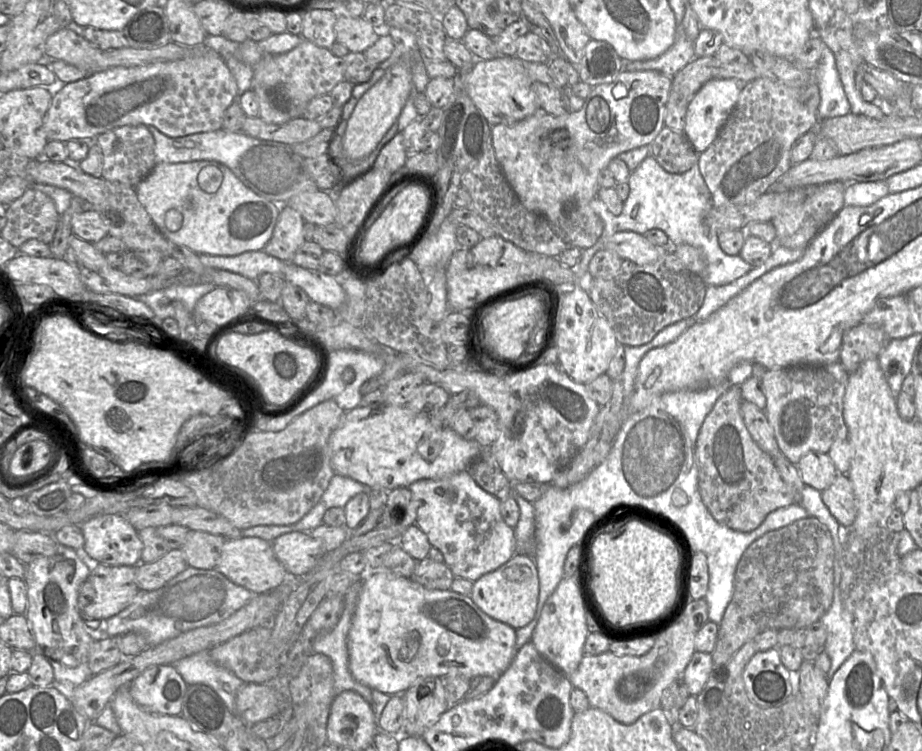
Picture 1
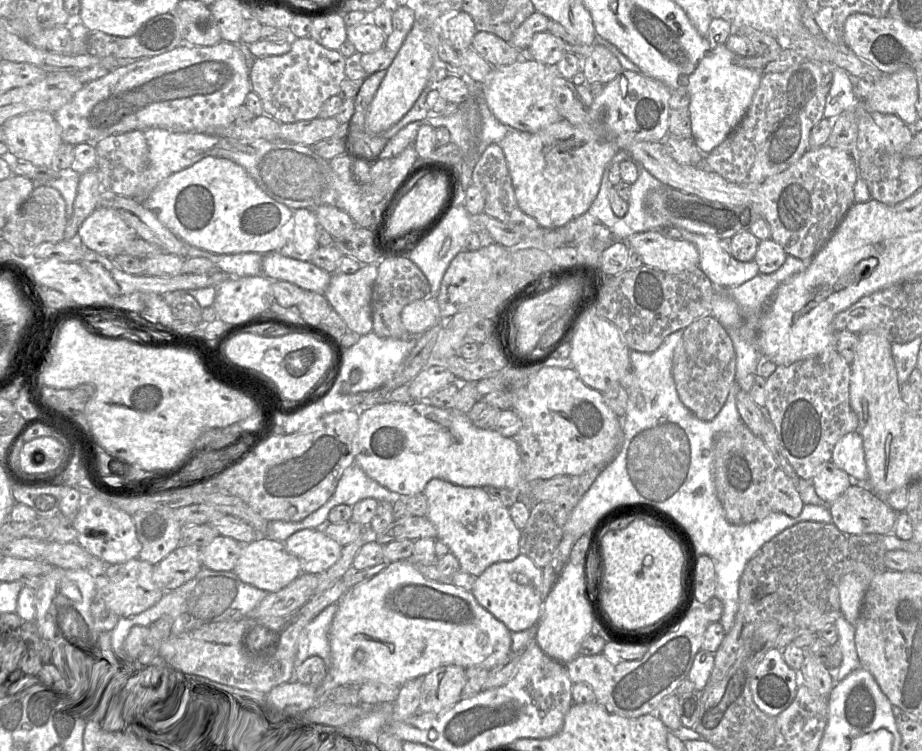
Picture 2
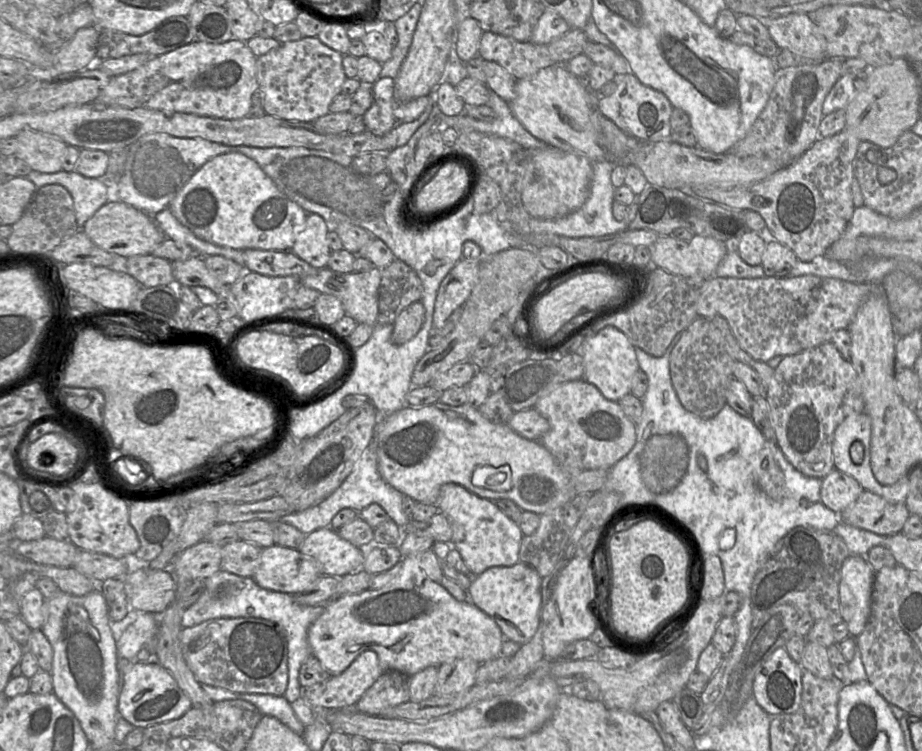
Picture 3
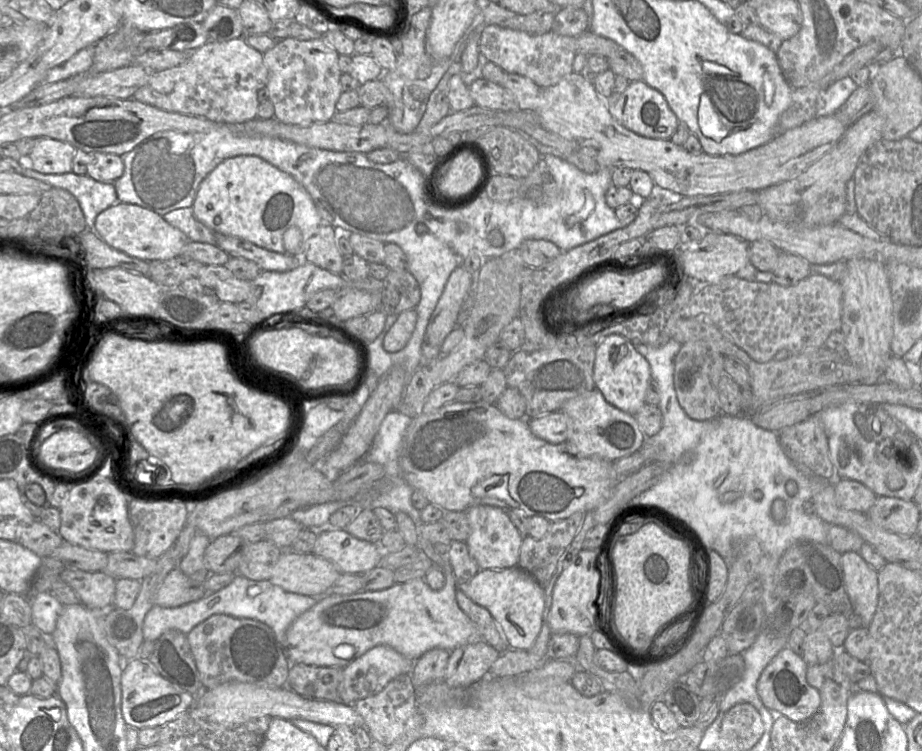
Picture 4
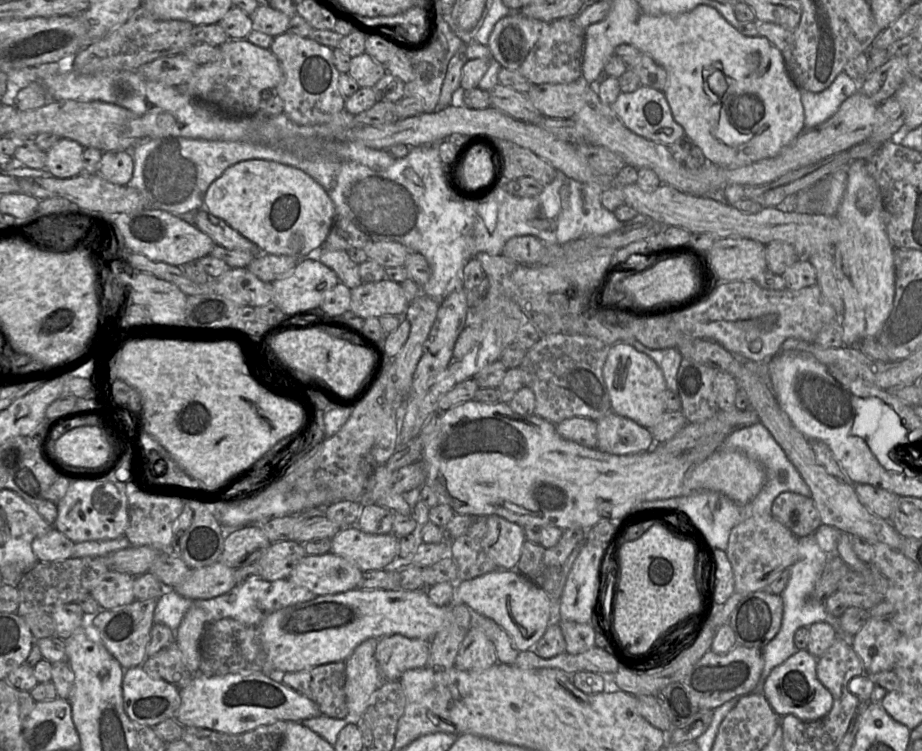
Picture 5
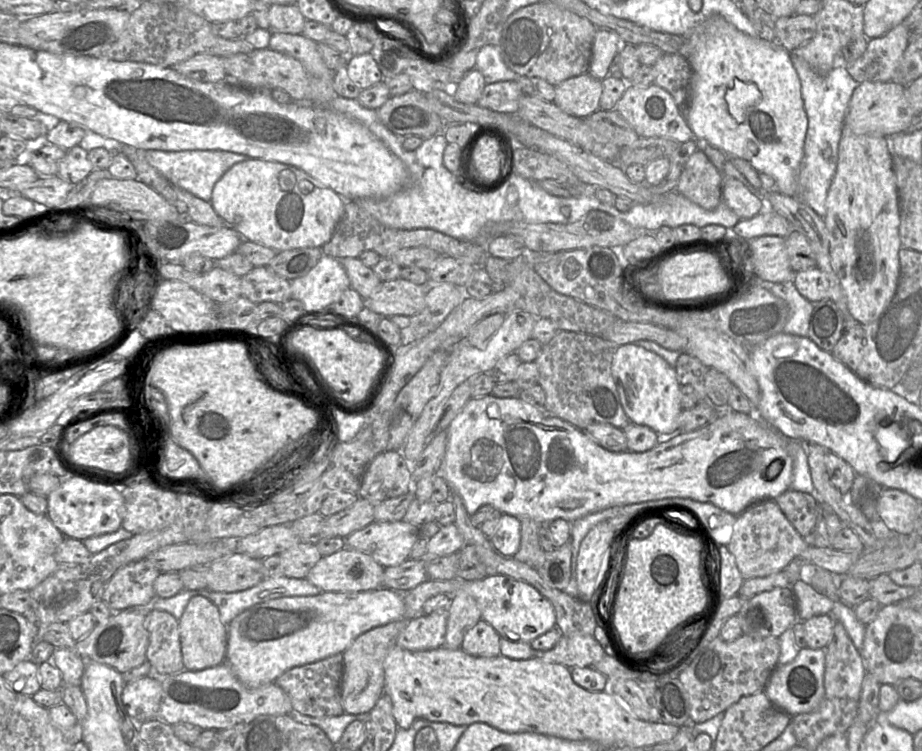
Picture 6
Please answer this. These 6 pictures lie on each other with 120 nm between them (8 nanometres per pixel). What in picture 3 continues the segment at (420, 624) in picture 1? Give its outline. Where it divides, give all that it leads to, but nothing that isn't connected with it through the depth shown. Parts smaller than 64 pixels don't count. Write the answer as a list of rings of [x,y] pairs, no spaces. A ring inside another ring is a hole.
[[[419,555],[404,556],[401,560],[402,568],[400,572],[387,584],[378,589],[366,589],[358,594],[335,597],[325,604],[324,612],[310,625],[308,629],[308,643],[312,656],[317,658],[323,668],[331,675],[336,676],[344,672],[351,663],[364,651],[374,651],[379,659],[382,669],[385,671],[398,671],[408,677],[420,672],[429,666],[439,666],[448,661],[456,659],[470,658],[479,663],[486,662],[501,654],[502,644],[505,640],[504,634],[492,617],[478,608],[471,601],[460,602],[456,600],[442,585],[432,581],[423,572],[419,564]]]

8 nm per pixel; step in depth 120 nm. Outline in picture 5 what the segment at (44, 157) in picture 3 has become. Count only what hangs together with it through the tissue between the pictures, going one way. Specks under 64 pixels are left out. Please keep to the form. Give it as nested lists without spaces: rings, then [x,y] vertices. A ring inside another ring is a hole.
[[[60,138],[46,152],[45,169],[57,178],[72,178],[83,173],[84,149],[77,141]]]

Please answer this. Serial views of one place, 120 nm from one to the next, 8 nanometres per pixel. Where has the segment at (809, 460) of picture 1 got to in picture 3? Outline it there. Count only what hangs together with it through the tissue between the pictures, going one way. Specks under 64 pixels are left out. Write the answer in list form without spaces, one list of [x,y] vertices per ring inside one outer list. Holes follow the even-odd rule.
[[[834,468],[822,479],[821,502],[840,514],[865,491],[850,475]]]

